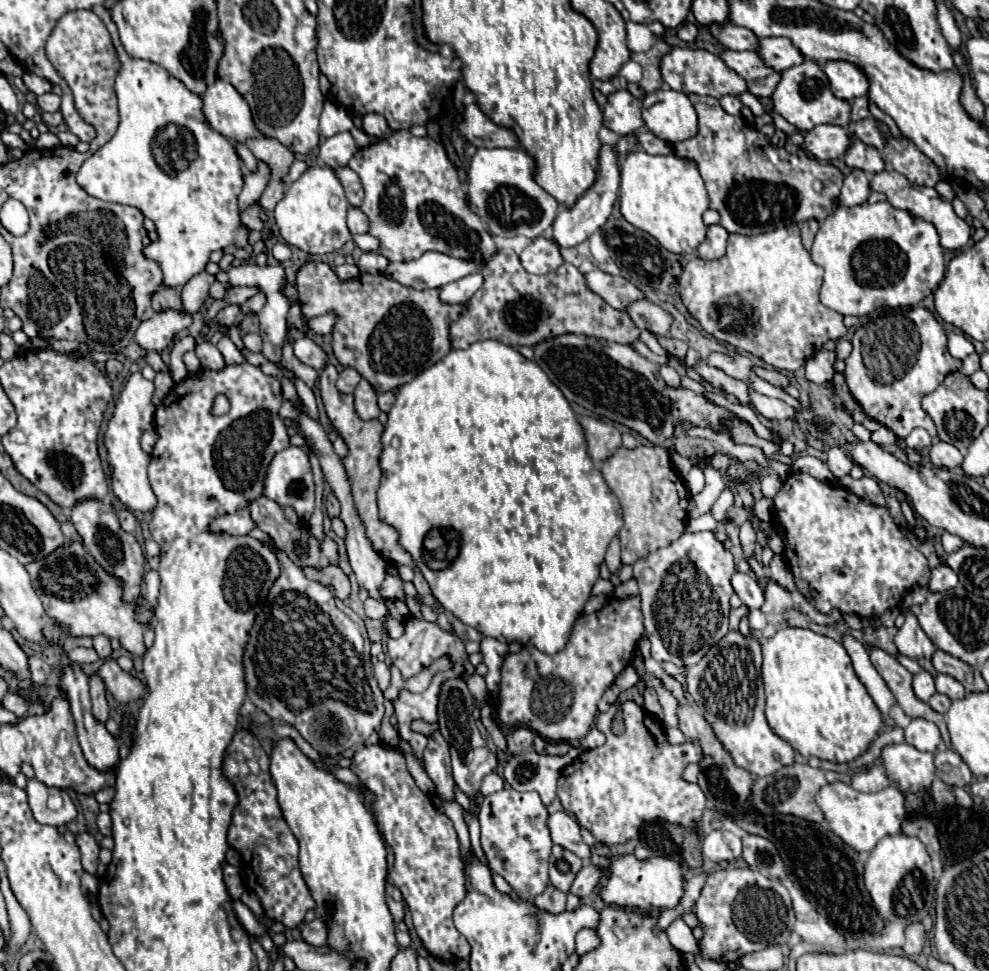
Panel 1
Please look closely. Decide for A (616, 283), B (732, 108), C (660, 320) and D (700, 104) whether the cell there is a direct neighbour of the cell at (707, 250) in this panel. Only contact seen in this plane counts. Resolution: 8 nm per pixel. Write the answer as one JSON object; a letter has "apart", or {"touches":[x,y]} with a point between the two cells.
{"A":"apart","B":"apart","C":"apart","D":{"touches":[724,228]}}

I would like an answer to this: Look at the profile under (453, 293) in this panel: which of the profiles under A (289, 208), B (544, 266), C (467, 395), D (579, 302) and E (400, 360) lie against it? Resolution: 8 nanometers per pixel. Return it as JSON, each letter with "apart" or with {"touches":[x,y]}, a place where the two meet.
{"A":"apart","B":"apart","C":"apart","D":{"touches":[477,290]},"E":{"touches":[445,302]}}

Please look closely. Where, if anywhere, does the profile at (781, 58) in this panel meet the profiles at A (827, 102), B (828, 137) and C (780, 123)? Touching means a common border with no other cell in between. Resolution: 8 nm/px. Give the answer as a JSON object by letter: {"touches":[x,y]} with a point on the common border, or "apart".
{"A":{"touches":[792,65]},"B":"apart","C":"apart"}

